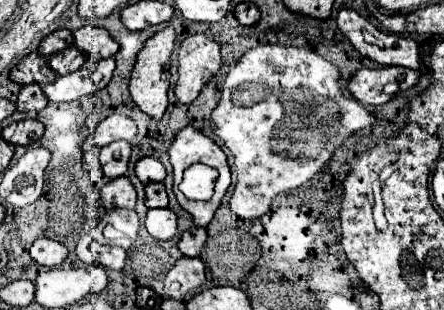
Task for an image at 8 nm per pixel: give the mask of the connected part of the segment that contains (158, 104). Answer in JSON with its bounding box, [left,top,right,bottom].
[130,25,176,119]

